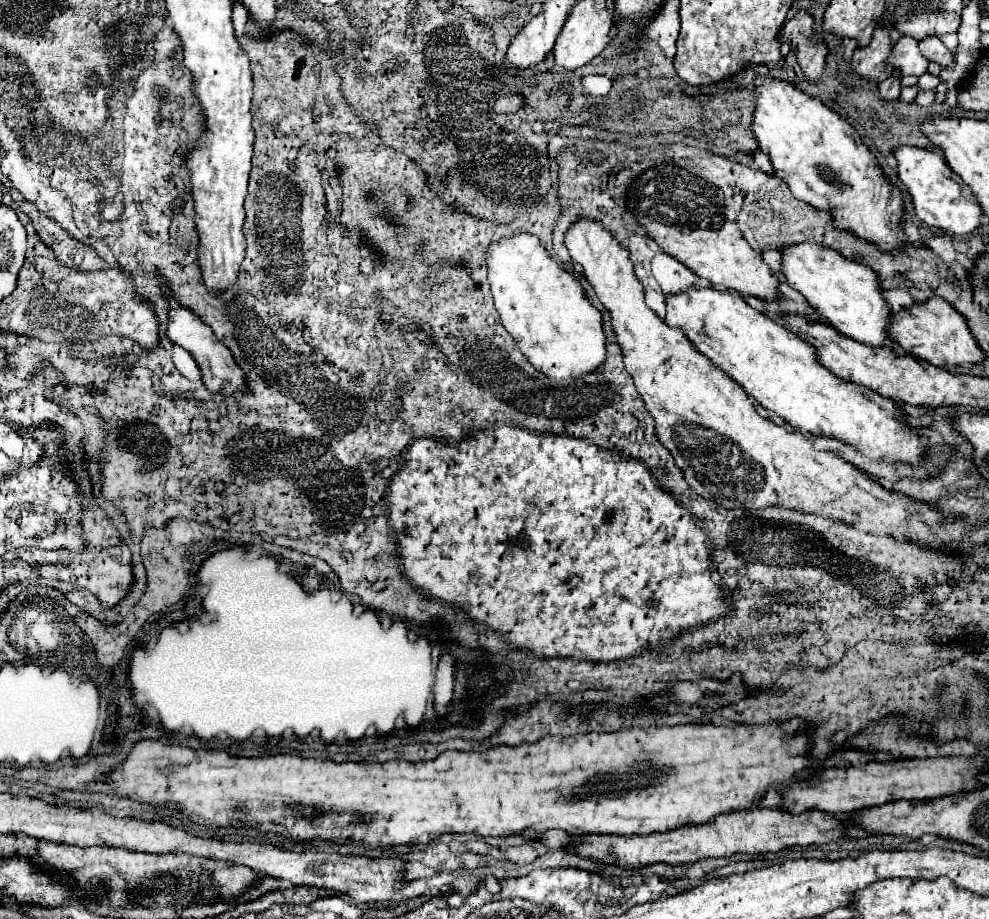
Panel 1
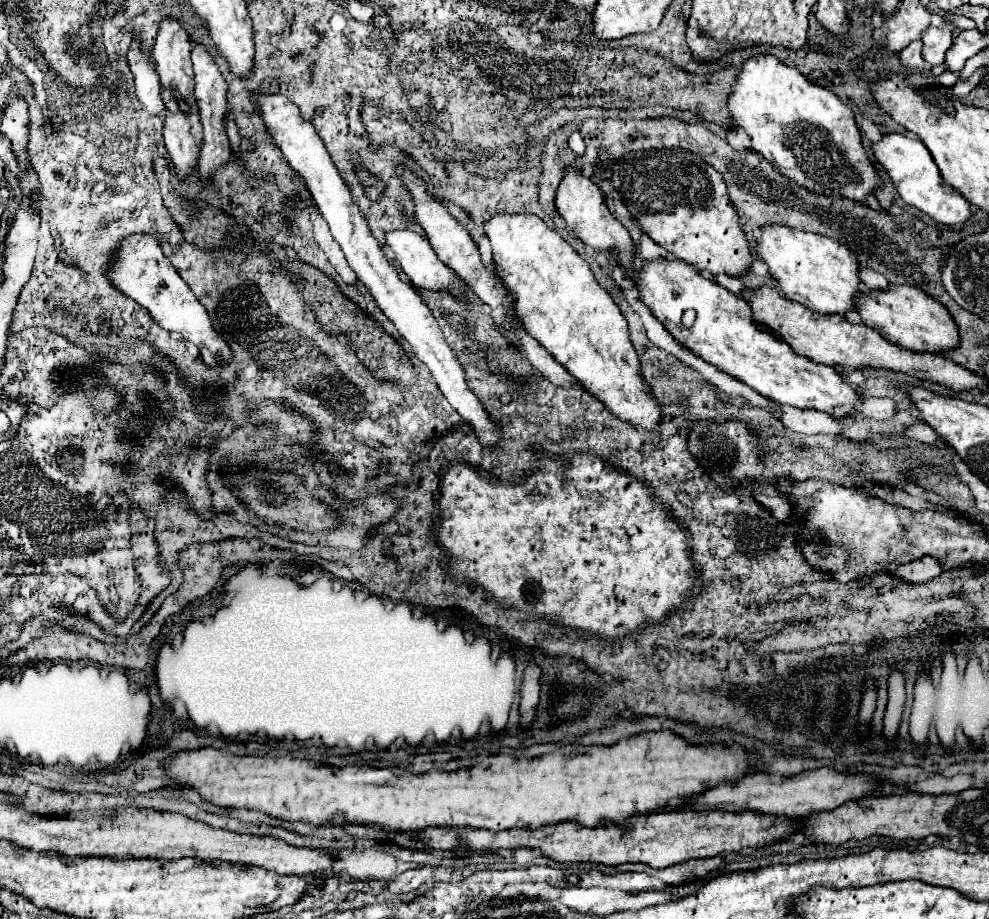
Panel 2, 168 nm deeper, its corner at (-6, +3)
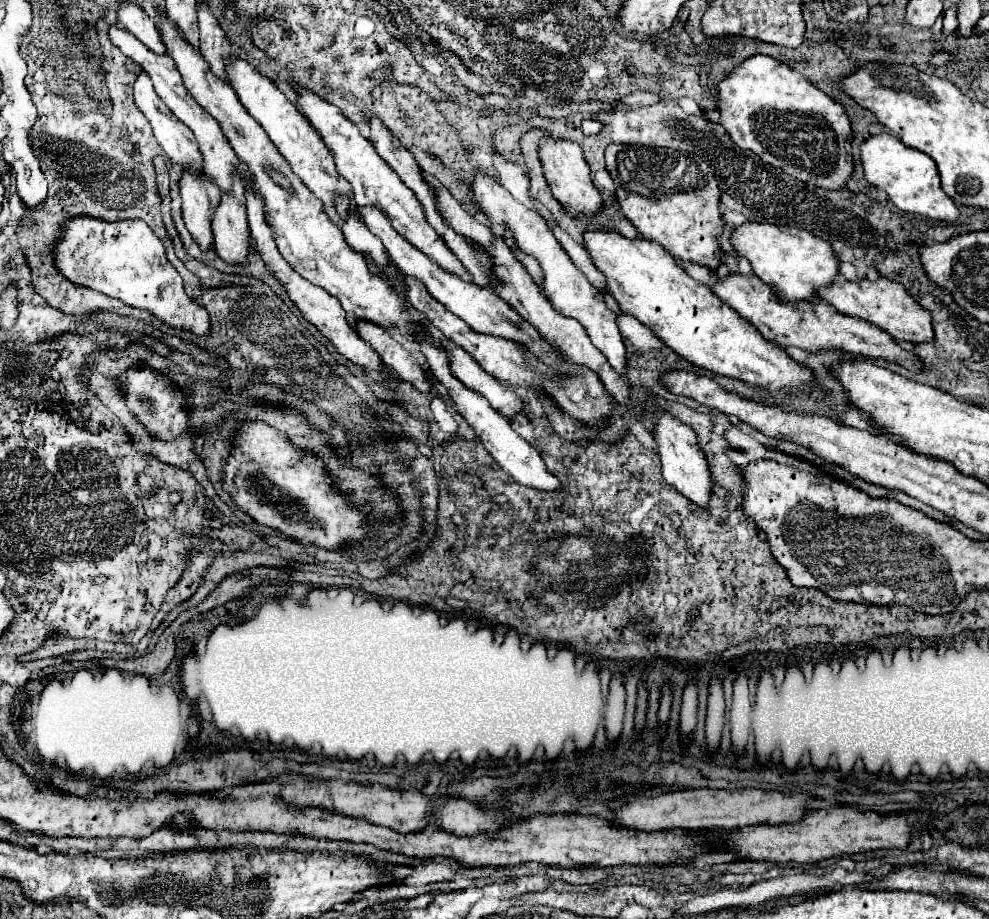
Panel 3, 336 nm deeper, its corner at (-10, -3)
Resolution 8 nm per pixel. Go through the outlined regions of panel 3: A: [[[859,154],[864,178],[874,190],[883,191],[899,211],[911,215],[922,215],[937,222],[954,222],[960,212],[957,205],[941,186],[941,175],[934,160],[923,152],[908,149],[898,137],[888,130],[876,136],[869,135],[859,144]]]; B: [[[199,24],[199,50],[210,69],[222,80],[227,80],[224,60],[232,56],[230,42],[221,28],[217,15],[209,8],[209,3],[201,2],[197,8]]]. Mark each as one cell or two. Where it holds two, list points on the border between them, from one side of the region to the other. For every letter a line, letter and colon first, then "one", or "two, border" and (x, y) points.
A: one
B: one

